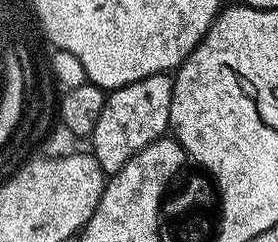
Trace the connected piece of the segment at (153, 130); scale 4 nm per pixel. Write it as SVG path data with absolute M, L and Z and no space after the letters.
M155 73L105 96L102 115L98 115L90 138L90 152L105 175L117 173L132 156L169 132L172 82L168 73Z

